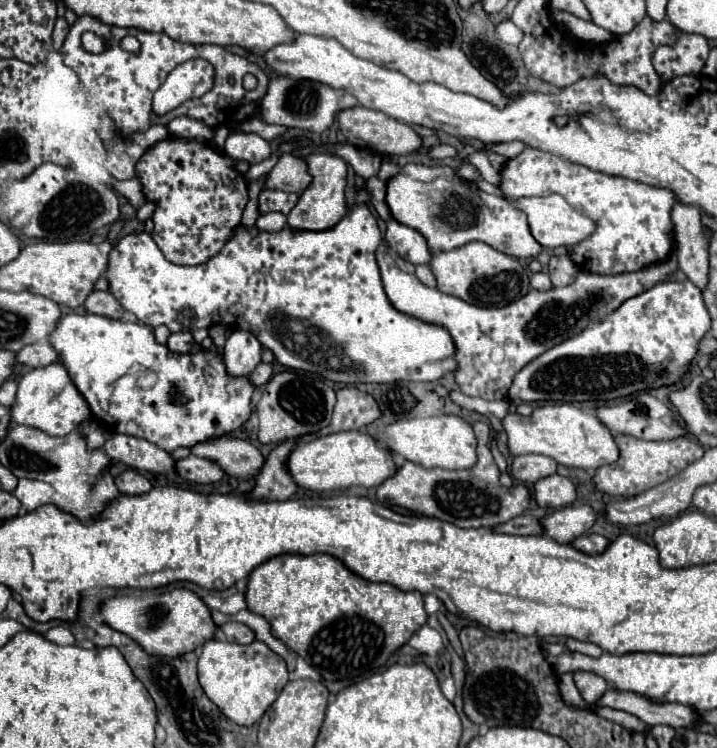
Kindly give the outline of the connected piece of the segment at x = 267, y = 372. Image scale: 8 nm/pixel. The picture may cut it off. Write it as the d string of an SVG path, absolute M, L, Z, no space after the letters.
M261 362L261 364L253 370L253 374L251 374L251 382L253 382L255 386L263 386L265 382L269 382L271 376L273 376L273 364Z

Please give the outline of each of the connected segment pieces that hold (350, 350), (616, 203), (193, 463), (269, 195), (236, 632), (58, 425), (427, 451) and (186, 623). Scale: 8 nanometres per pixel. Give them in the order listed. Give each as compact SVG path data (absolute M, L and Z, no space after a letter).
M365 204L353 206L349 214L331 230L299 232L283 228L281 232L259 232L257 228L237 228L225 248L199 266L175 266L157 248L147 234L123 236L109 254L107 280L111 294L121 306L133 312L145 326L165 324L171 332L195 332L213 324L253 330L259 342L273 350L275 358L293 370L317 372L333 382L435 382L457 370L455 342L447 328L423 322L399 312L385 294L375 250L381 244L381 232Z
M525 148L519 156L507 160L499 174L499 188L507 200L549 196L551 192L557 192L597 224L597 230L585 240L585 246L569 248L571 260L579 270L595 274L633 272L667 258L673 250L675 236L671 208L675 204L675 194L665 188L601 174L537 148Z
M189 456L185 460L177 462L177 472L181 478L191 480L195 484L211 484L211 482L219 482L223 478L223 470L219 464L207 460L207 458L199 458L199 456Z
M263 188L259 194L259 214L269 214L269 212L289 214L293 210L293 206L297 204L297 200L299 200L297 194Z
M227 622L221 626L221 632L227 636L229 642L237 644L251 644L255 640L255 632L241 622Z
M55 362L43 368L35 368L19 380L17 400L11 408L11 420L15 424L45 430L47 434L53 436L65 436L79 428L81 422L91 420L91 410L81 392L77 390L77 386L73 384L73 380L69 378L67 368L61 362Z
M437 416L437 418L415 418L405 422L395 422L385 428L387 448L393 452L397 466L407 461L425 468L445 468L445 470L465 470L473 468L477 462L477 438L473 426L461 416Z
M179 588L167 594L143 594L141 598L107 598L97 610L97 620L113 626L113 630L129 634L135 642L141 642L147 654L167 658L177 658L187 652L193 652L203 642L211 640L217 632L217 626L211 618L211 610L207 608L207 604L187 588Z

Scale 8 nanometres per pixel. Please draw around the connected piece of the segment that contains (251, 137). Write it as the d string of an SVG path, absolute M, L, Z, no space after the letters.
M243 132L229 134L223 150L235 160L247 160L251 164L257 164L271 154L271 146L267 140L263 140L257 134L243 134Z

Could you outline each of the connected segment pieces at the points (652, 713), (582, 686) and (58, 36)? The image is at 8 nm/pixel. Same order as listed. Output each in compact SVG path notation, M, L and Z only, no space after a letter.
M609 688L597 700L597 706L629 712L649 726L667 724L673 728L691 728L693 720L697 718L695 710L689 706L671 704L671 702L655 702L655 700L649 700L647 696L641 696L635 692L621 692L613 688Z
M577 672L577 674L573 674L573 678L575 678L575 684L577 684L581 696L589 704L591 704L591 696L593 698L601 696L609 688L607 680L601 678L601 676L597 676L597 674L593 674L593 672Z
M57 18L57 24L55 24L55 30L53 30L53 44L55 44L55 50L59 52L65 38L67 38L67 32L69 32L69 24L65 22L65 18Z

